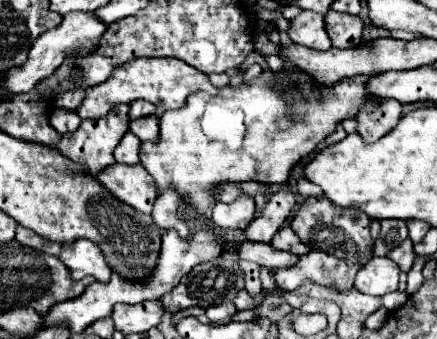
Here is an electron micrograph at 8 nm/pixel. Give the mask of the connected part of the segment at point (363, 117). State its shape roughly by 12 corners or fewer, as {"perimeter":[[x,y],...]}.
{"perimeter":[[380,100],[374,112],[356,116],[364,142],[386,136],[402,118],[396,100]]}

